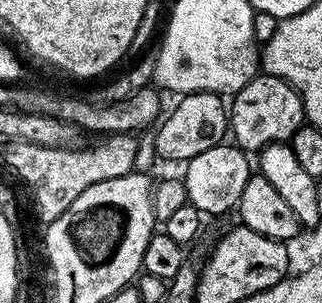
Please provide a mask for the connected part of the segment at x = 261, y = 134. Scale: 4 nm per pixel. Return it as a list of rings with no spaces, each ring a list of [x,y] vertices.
[[[268,75],[252,77],[239,92],[232,94],[227,114],[232,140],[238,149],[246,151],[260,151],[280,141],[292,142],[295,131],[306,124],[301,96],[283,79]]]

